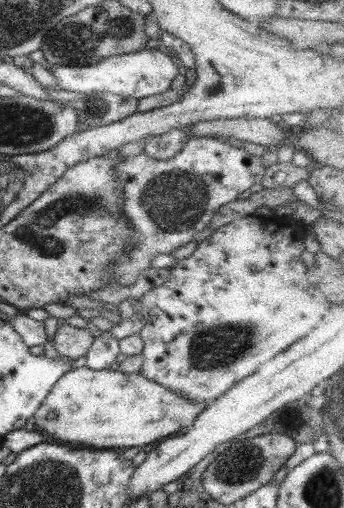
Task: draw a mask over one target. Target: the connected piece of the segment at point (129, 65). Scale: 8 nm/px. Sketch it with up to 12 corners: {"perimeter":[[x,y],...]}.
{"perimeter":[[141,49],[55,66],[68,92],[140,100],[169,91],[179,62]]}

